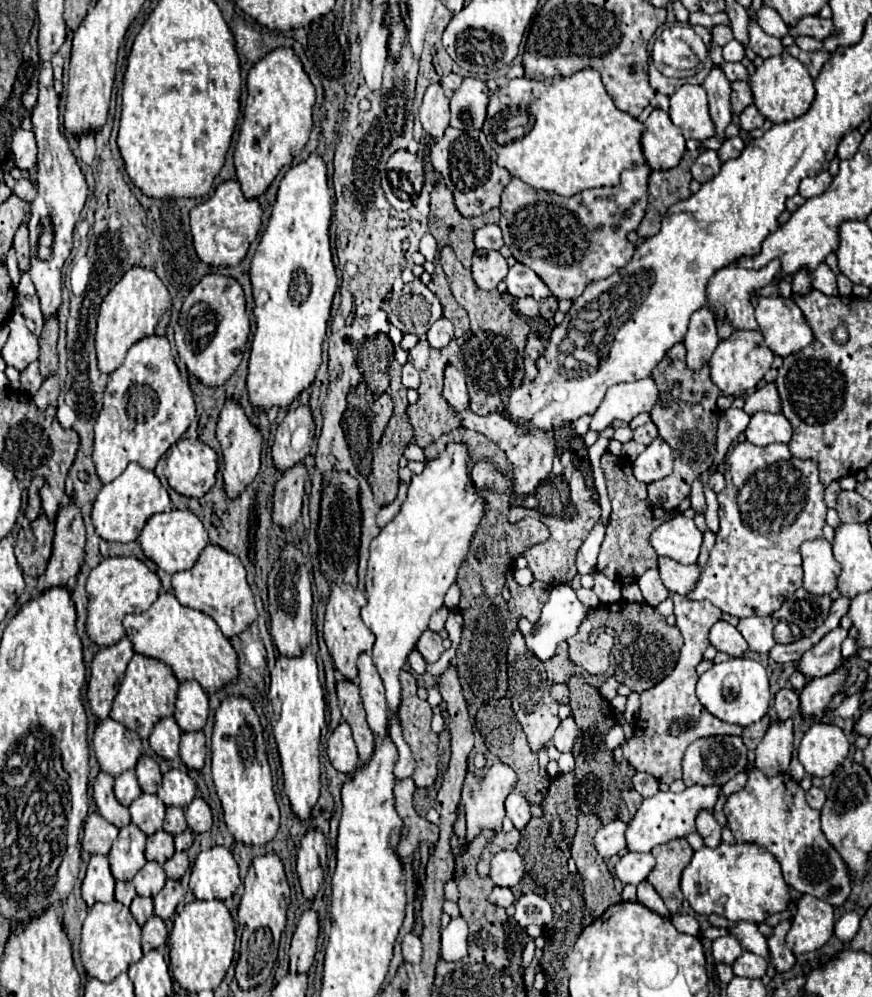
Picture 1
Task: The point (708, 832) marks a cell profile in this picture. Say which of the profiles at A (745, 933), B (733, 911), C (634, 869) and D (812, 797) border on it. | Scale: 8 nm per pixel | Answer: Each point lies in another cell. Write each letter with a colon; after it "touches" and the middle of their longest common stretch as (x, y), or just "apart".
A: apart
B: touches (712, 847)
C: apart
D: apart

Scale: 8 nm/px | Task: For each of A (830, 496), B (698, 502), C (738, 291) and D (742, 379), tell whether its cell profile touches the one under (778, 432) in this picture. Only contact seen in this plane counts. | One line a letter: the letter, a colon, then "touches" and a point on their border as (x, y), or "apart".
A: apart
B: apart
C: apart
D: apart

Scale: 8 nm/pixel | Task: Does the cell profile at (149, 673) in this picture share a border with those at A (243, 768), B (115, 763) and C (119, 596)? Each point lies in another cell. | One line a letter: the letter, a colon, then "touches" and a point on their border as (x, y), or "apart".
A: apart
B: touches (126, 727)
C: apart

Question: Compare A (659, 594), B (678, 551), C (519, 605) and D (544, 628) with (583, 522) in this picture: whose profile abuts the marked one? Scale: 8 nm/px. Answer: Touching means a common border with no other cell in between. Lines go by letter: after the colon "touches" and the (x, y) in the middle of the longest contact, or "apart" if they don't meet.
A: apart
B: apart
C: touches (544, 582)
D: touches (561, 583)

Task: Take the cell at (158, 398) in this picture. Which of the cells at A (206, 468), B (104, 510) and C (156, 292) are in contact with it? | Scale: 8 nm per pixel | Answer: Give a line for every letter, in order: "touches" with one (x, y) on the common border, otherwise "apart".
A: touches (170, 447)
B: touches (125, 469)
C: touches (131, 346)

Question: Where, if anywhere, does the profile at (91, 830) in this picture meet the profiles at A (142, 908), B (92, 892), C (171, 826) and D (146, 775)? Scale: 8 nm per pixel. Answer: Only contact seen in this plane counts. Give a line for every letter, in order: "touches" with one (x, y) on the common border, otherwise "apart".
A: apart
B: touches (99, 853)
C: apart
D: apart

